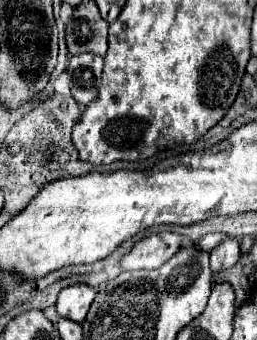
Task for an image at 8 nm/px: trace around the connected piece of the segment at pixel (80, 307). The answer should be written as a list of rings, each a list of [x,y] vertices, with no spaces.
[[[76,283],[60,291],[56,301],[56,311],[64,319],[72,319],[76,323],[82,323],[86,319],[86,313],[90,309],[90,303],[94,301],[96,291],[86,283]]]

